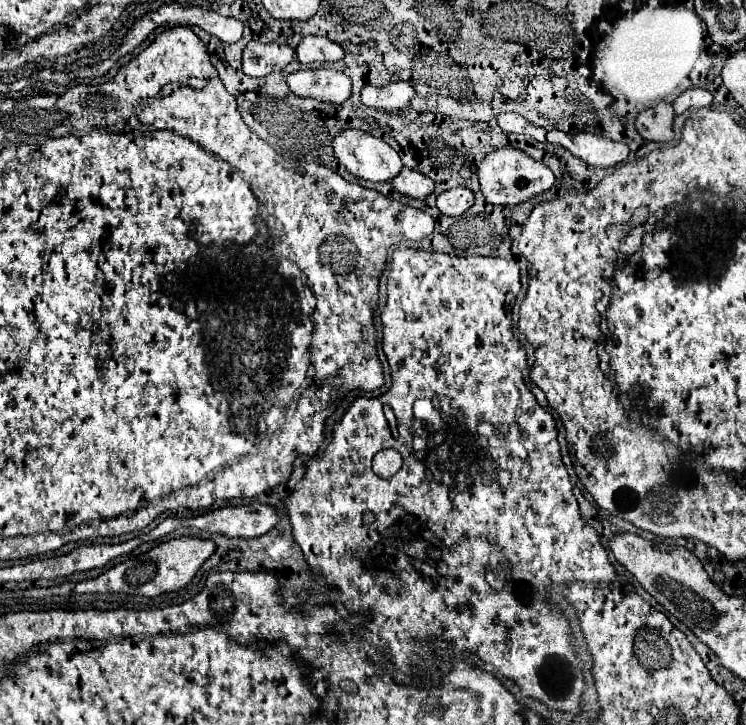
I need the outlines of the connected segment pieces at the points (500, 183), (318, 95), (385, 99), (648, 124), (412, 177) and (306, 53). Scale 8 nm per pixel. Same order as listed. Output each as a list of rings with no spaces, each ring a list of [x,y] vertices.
[[[498,148],[498,152],[492,152],[492,156],[486,156],[484,162],[480,162],[478,178],[486,202],[496,206],[514,206],[534,196],[540,196],[542,192],[550,190],[556,180],[548,166],[532,160],[530,156],[516,148]]]
[[[332,68],[292,72],[288,76],[288,88],[300,98],[314,98],[328,104],[342,104],[352,94],[350,78]]]
[[[392,82],[390,86],[384,86],[384,88],[366,86],[362,90],[362,102],[368,108],[384,110],[388,114],[400,114],[414,96],[416,96],[414,88],[406,82]]]
[[[660,102],[654,108],[648,108],[648,110],[638,114],[638,118],[636,118],[636,130],[646,140],[670,142],[674,138],[672,122],[674,122],[674,108],[672,108],[672,104]]]
[[[402,168],[400,176],[396,176],[396,180],[392,180],[396,192],[400,192],[402,196],[414,198],[414,200],[426,200],[428,196],[434,194],[434,182],[410,168]]]
[[[304,36],[296,48],[296,58],[300,64],[338,62],[342,56],[344,56],[342,46],[324,36]]]

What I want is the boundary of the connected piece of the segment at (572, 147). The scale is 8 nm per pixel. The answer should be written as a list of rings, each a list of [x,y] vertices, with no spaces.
[[[560,130],[548,132],[548,142],[558,144],[572,152],[574,156],[582,158],[586,164],[596,168],[610,168],[628,158],[628,146],[622,142],[614,142],[600,134],[590,136],[574,136]]]

